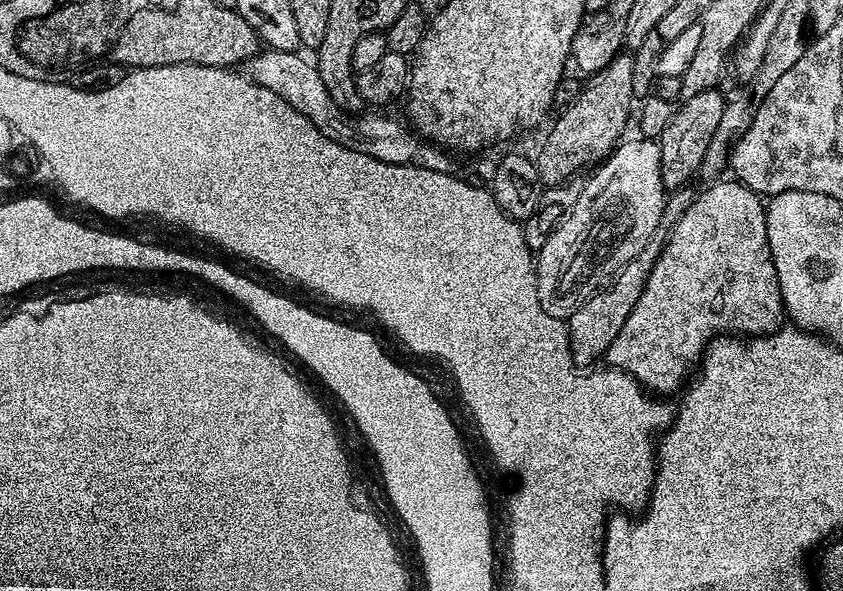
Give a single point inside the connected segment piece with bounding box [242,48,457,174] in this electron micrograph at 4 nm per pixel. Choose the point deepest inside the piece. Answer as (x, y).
(295, 80)

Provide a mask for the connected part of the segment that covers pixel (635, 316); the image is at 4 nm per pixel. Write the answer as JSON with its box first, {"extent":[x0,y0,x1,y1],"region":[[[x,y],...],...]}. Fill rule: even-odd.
{"extent":[606,256,785,394],"region":[[[657,256],[648,277],[644,279],[642,298],[638,298],[638,306],[634,306],[630,318],[626,318],[626,323],[622,325],[622,330],[618,330],[618,338],[610,342],[606,360],[611,367],[629,372],[649,393],[667,394],[671,389],[685,387],[690,373],[699,365],[708,342],[714,337],[725,334],[741,338],[768,336],[780,331],[785,320],[784,299],[778,286],[778,270],[774,270],[773,261],[769,264],[720,264],[720,310],[706,310],[704,330],[704,314],[674,314],[674,310],[664,310],[664,260]]]}

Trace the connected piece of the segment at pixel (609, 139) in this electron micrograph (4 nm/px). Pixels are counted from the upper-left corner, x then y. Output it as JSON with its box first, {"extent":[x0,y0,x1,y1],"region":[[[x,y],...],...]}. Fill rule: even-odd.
{"extent":[534,54,634,185],"region":[[[619,54],[585,83],[589,84],[581,90],[580,97],[557,118],[552,133],[545,138],[544,145],[540,148],[540,153],[534,156],[541,185],[563,184],[565,180],[580,174],[576,172],[583,168],[591,169],[611,156],[612,149],[621,143],[625,135],[623,132],[628,124],[628,111],[634,103],[633,78],[632,56]]]}

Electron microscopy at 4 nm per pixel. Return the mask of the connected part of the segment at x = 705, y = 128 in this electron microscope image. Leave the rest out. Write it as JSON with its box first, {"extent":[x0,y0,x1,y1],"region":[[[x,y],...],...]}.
{"extent":[658,90,723,190],"region":[[[718,90],[713,96],[699,92],[687,97],[676,109],[670,122],[658,137],[660,145],[660,173],[662,186],[666,190],[675,190],[691,185],[692,175],[700,171],[706,150],[709,149],[711,136],[718,129],[723,110],[718,110]]]}

